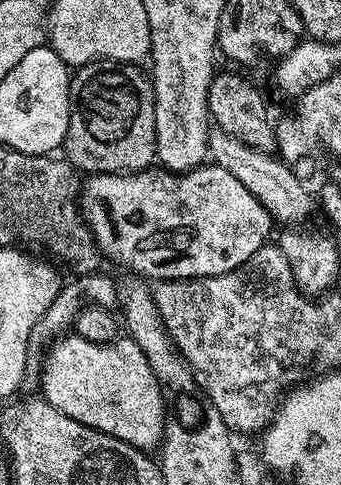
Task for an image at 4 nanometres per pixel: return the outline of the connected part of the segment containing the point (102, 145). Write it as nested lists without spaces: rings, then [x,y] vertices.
[[[91,61],[78,66],[71,79],[69,131],[61,149],[84,174],[141,173],[156,164],[155,88],[138,64]]]

